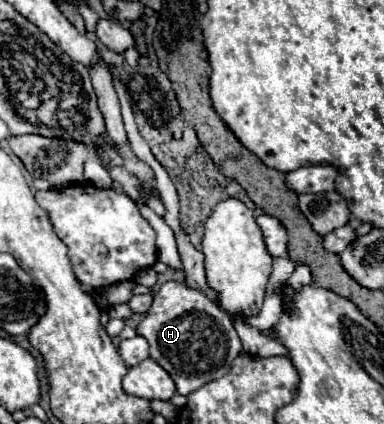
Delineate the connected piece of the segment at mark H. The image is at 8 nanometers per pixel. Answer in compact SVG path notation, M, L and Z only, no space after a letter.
M176 280L164 282L154 294L150 312L144 314L136 334L148 340L150 358L170 374L178 394L190 394L196 388L222 378L230 372L230 364L242 352L242 342L228 314L222 312L202 290Z

